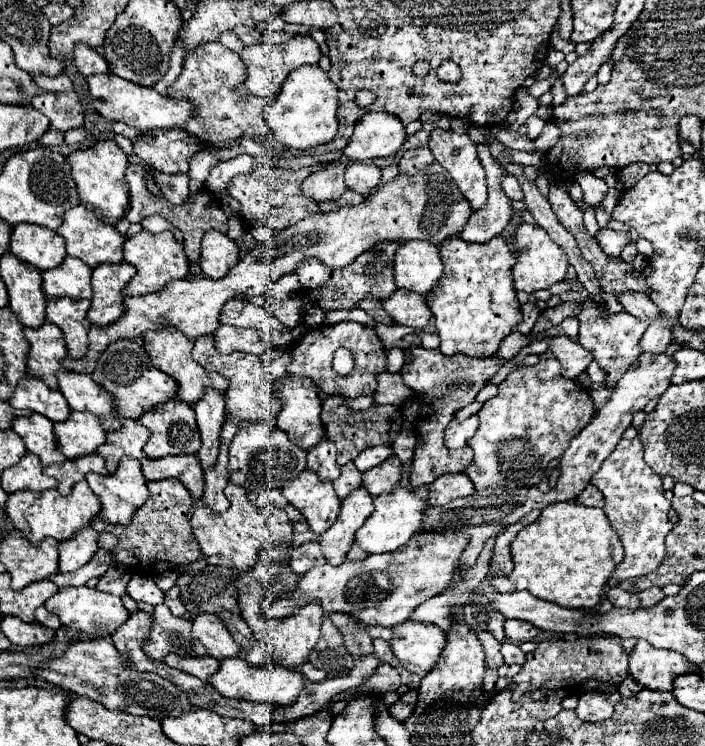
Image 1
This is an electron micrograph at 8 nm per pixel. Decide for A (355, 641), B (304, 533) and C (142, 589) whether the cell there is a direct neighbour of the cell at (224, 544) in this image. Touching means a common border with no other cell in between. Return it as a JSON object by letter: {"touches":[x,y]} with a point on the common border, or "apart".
{"A":"apart","B":{"touches":[292,534]},"C":"apart"}

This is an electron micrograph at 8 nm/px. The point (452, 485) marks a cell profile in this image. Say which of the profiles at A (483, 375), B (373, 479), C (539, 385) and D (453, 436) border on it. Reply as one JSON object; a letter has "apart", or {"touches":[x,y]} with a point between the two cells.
{"A":{"touches":[443,474]},"B":"apart","C":{"touches":[470,480]},"D":"apart"}

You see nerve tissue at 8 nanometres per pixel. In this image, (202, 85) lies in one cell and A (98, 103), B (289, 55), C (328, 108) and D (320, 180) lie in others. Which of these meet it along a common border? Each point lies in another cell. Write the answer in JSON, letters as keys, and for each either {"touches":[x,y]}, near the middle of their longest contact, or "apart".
{"A":{"touches":[191,105]},"B":{"touches":[245,80]},"C":{"touches":[265,120]},"D":"apart"}

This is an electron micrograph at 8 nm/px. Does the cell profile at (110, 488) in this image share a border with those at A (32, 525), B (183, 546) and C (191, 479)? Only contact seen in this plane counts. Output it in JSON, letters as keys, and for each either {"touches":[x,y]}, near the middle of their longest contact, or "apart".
{"A":{"touches":[94,493]},"B":{"touches":[132,515]},"C":{"touches":[142,471]}}

